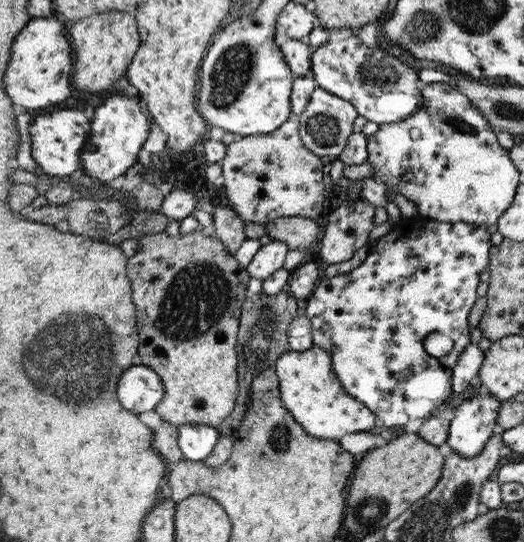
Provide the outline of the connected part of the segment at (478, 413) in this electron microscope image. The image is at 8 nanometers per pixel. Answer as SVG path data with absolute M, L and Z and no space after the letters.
M485 391L481 395L465 400L456 408L445 445L466 459L477 457L491 441L503 404Z

